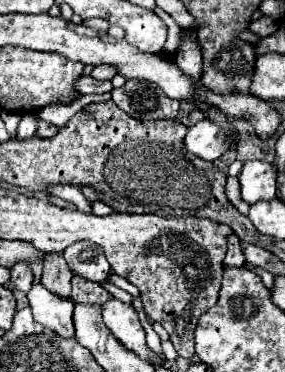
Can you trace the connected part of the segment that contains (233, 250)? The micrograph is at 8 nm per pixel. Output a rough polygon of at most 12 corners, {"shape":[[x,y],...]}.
{"shape":[[239,236],[227,238],[225,266],[243,266],[245,256]]}

